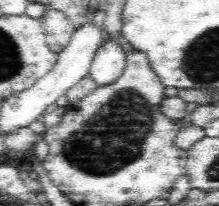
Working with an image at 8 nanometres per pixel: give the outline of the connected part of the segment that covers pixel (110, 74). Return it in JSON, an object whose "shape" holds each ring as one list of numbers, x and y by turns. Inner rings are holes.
{"shape":[[105,39,103,47,97,51,89,77,97,83,97,87,109,87,115,83,127,67,127,53,123,51,117,39]]}

